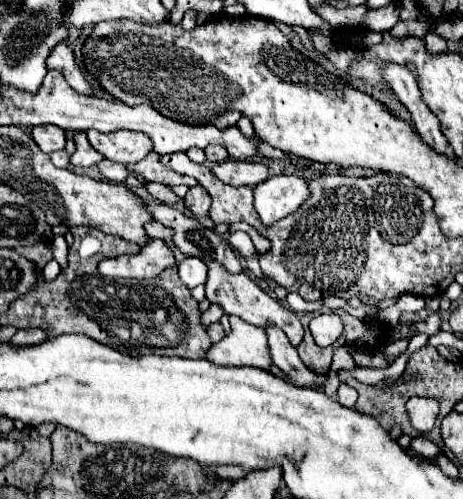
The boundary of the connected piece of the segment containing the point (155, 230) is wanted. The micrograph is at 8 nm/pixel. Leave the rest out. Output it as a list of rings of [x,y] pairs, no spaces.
[[[156,220],[146,224],[146,234],[148,234],[150,238],[162,238],[162,240],[166,240],[166,242],[170,242],[170,238],[172,238],[172,230],[166,228],[166,226],[162,226],[162,224],[156,222]]]

